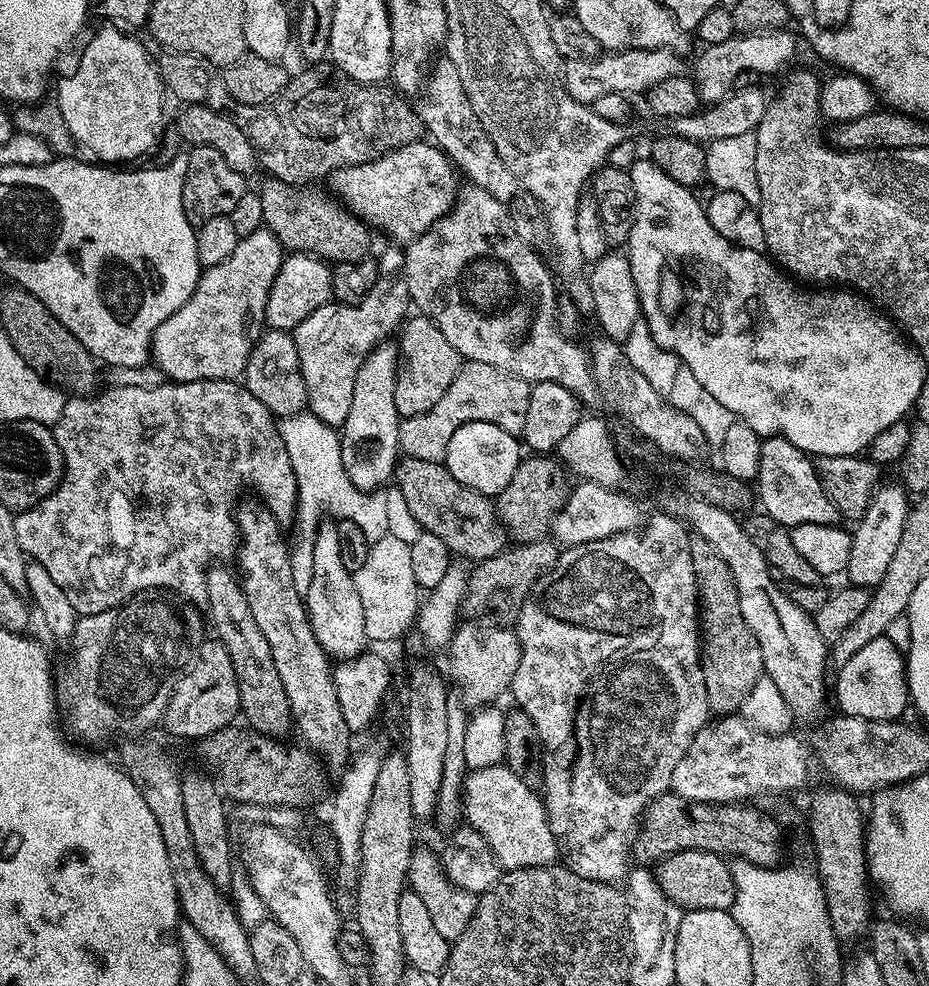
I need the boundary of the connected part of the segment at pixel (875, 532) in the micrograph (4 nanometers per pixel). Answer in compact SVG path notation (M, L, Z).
M881 483L872 494L872 500L860 520L855 521L851 529L852 545L850 546L850 562L846 569L853 585L869 590L882 582L886 570L890 570L890 562L894 558L894 550L898 550L898 541L902 539L902 530L906 526L906 518L910 511L910 496L903 483Z

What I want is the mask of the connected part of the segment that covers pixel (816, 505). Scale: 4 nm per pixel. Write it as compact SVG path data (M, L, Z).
M769 436L761 439L758 474L754 492L761 504L763 515L774 518L783 528L792 529L799 524L834 524L838 513L834 502L824 489L811 455L800 451L785 436Z

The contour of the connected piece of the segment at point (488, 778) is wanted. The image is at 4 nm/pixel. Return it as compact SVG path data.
M503 762L469 771L464 777L462 816L467 827L488 843L501 869L551 865L557 859L556 839L550 830L543 799L537 789L522 782Z

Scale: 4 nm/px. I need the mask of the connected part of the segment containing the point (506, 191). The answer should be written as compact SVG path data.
M446 56L441 57L431 69L429 78L425 83L424 99L418 104L418 111L423 120L424 129L437 147L443 149L449 159L465 174L468 180L482 190L486 190L491 197L505 204L510 204L520 187L514 174L502 162L494 142L482 128L482 122L478 120L478 114L470 105L462 85L462 78L458 77L458 70Z

